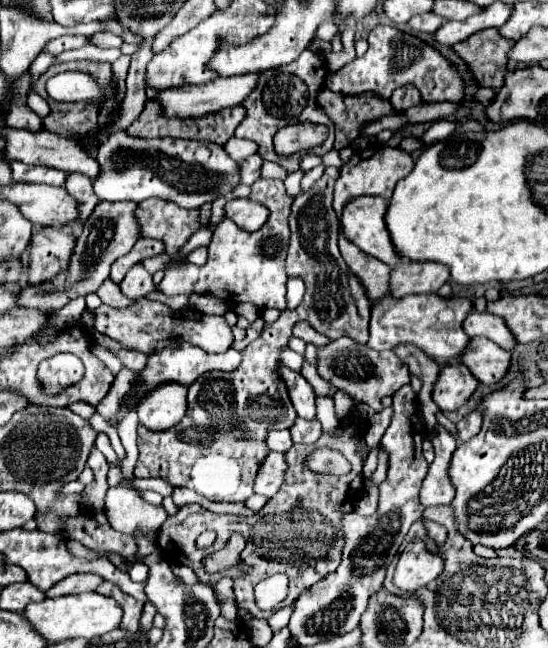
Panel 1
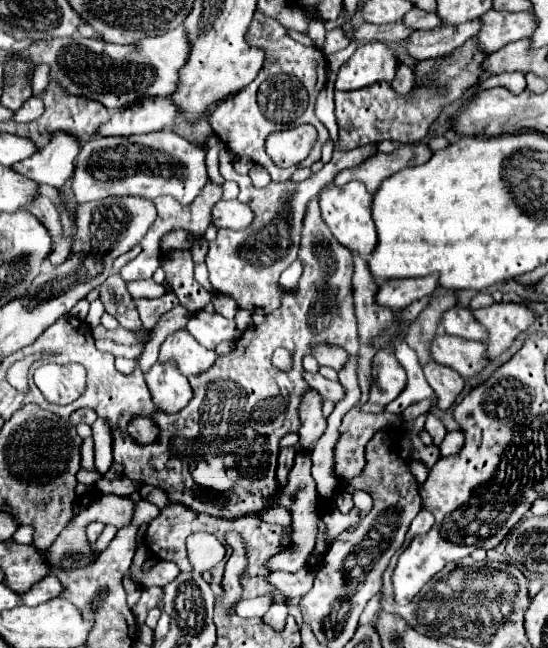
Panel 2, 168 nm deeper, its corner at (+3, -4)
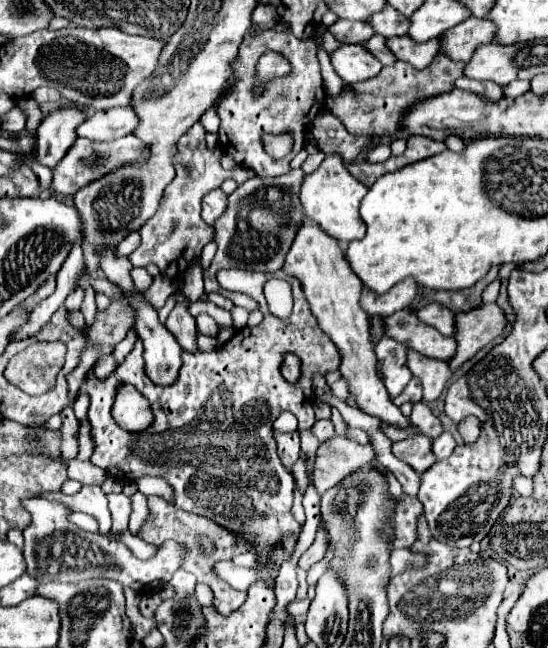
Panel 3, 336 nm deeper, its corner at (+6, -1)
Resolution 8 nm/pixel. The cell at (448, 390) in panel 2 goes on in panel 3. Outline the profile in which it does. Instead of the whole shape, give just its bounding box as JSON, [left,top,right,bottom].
[407,349,453,403]

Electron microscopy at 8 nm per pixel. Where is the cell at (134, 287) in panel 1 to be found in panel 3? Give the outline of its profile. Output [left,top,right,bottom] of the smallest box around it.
[129,121,256,275]

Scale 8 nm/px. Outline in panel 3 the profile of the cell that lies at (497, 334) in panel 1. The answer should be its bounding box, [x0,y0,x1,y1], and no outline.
[415,303,455,337]

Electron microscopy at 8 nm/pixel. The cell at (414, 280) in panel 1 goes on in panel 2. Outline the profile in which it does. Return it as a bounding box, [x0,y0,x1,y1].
[376,274,438,310]

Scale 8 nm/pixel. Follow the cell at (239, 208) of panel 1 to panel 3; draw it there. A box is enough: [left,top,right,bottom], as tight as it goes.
[201,189,227,225]

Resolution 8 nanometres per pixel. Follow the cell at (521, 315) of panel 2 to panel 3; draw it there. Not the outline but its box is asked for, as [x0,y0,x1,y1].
[449,303,507,371]

